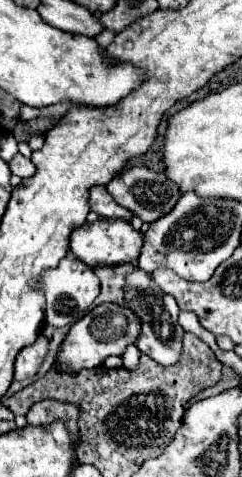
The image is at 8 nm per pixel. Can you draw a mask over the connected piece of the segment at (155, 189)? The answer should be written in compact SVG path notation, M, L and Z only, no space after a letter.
M131 167L131 169L121 171L115 177L115 181L111 181L107 185L107 191L111 193L111 197L121 207L125 207L131 213L135 213L143 223L153 223L159 217L167 215L175 207L175 203L179 201L179 197L181 197L179 187L173 185L171 179L165 179L165 173L157 173L157 171L151 171L147 167Z

